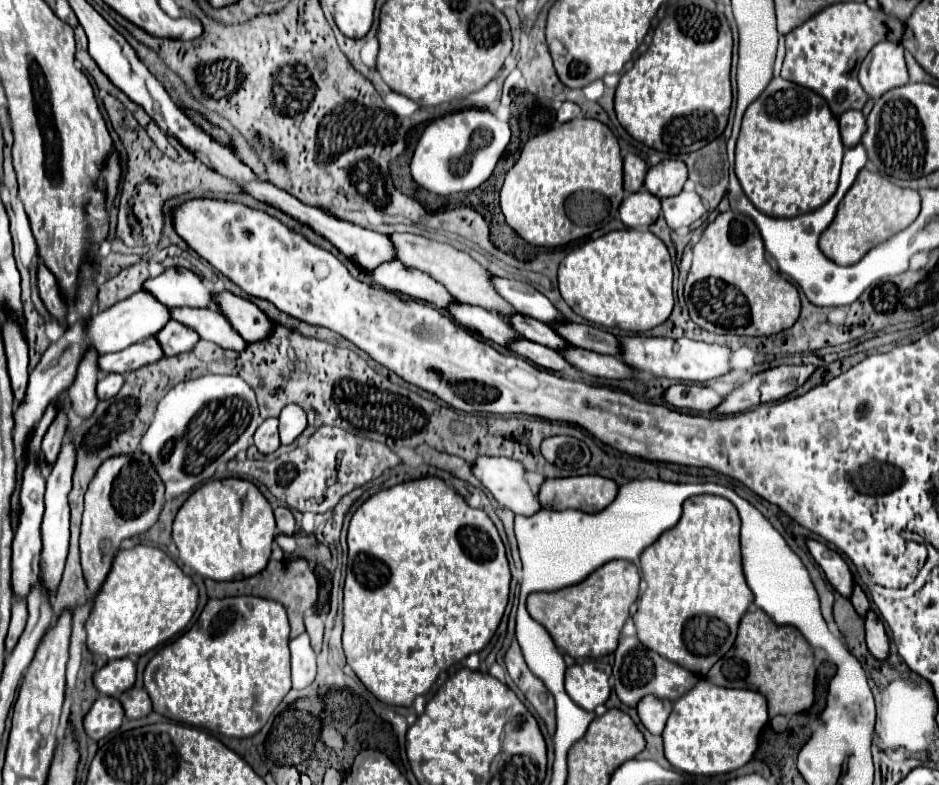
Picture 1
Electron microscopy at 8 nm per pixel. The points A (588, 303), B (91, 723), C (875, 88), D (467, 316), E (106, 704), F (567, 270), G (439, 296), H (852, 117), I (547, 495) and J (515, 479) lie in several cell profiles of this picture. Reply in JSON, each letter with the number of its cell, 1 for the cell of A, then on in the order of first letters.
{"A":1,"B":2,"C":3,"D":4,"E":2,"F":1,"G":5,"H":6,"I":7,"J":8}

